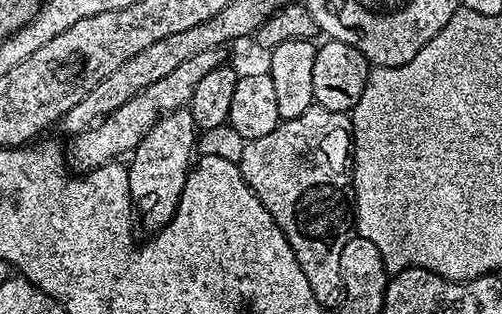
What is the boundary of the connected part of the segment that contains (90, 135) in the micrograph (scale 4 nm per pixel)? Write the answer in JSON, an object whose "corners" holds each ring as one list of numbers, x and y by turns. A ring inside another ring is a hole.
{"corners":[[209,49,200,51,197,55,192,55,185,63,180,63,180,67,175,67,164,79,160,79,150,86,144,87,124,107,116,107,106,117,103,117,97,125,90,129,85,129,83,133,77,134,73,138,74,143,70,149,68,147,68,161,75,170,89,171,99,169,102,165,109,165,133,154,134,149,144,139,144,135,155,125,165,113,171,113,176,109,189,106,192,99,192,91,196,91,196,83,208,75,208,71,216,71,216,67,224,64,222,49],[75,165,75,166,74,166],[78,168,78,169,76,169]]}

